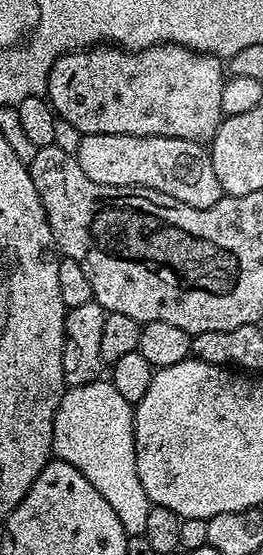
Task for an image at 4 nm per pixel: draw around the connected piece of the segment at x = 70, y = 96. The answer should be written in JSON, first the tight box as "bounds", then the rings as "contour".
{"bounds":[46,44,226,142],"contour":[[[155,44],[149,48],[125,50],[119,46],[93,46],[83,50],[67,52],[59,56],[48,75],[48,91],[46,99],[61,121],[64,120],[76,131],[76,134],[122,134],[123,136],[173,136],[183,140],[197,142],[211,141],[212,135],[218,130],[220,121],[224,119],[222,110],[222,86],[226,79],[226,68],[221,57],[211,56],[208,52],[196,52],[193,48],[183,48],[181,44]]]}

